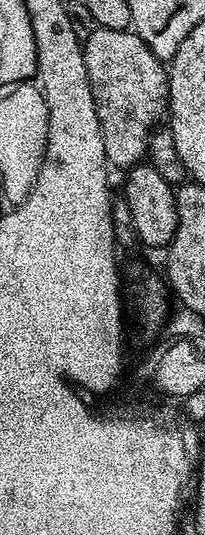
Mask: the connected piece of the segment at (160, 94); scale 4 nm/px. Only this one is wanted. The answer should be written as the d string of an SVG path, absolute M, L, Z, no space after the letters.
M97 27L85 37L82 44L83 61L86 62L87 78L90 79L91 93L94 95L95 113L98 114L99 129L102 130L103 149L109 165L127 170L139 163L147 153L147 138L160 114L168 105L168 76L163 61L142 42L135 31L122 31Z

